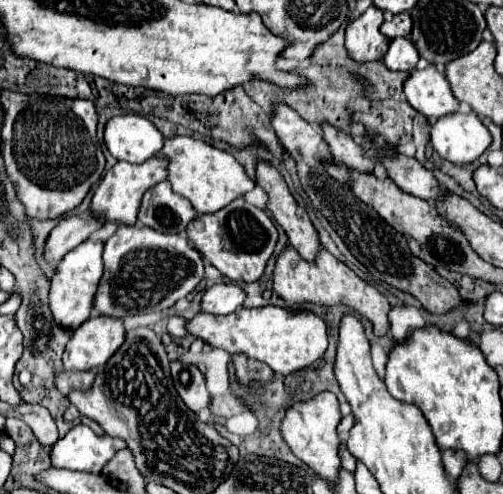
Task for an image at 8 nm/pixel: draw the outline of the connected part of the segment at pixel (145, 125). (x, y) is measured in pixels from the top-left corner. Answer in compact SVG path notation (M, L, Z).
M118 115L106 123L104 141L116 159L138 165L160 153L164 135L142 115Z

